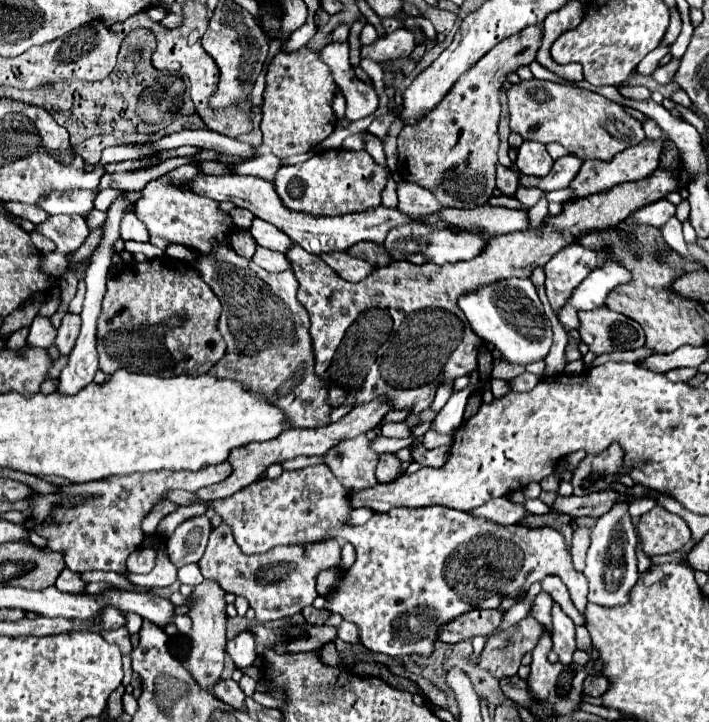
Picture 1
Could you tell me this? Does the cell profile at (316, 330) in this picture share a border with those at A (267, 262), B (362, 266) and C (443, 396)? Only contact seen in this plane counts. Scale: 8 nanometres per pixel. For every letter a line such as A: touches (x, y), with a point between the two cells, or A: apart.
A: touches (288, 260)
B: touches (342, 277)
C: touches (437, 388)

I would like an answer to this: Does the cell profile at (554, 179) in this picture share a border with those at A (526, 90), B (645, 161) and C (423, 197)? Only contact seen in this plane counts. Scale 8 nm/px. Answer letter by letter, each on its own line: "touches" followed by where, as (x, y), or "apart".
A: touches (576, 156)
B: touches (576, 173)
C: apart

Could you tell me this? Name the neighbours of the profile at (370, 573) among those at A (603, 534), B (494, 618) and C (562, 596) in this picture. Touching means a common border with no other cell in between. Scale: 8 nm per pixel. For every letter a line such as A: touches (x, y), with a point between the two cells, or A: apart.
A: touches (587, 585)
B: touches (464, 613)
C: touches (567, 589)

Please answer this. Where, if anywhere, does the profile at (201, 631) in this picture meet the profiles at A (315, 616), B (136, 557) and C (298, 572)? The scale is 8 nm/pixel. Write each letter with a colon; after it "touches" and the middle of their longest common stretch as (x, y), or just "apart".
A: apart
B: apart
C: touches (216, 584)

